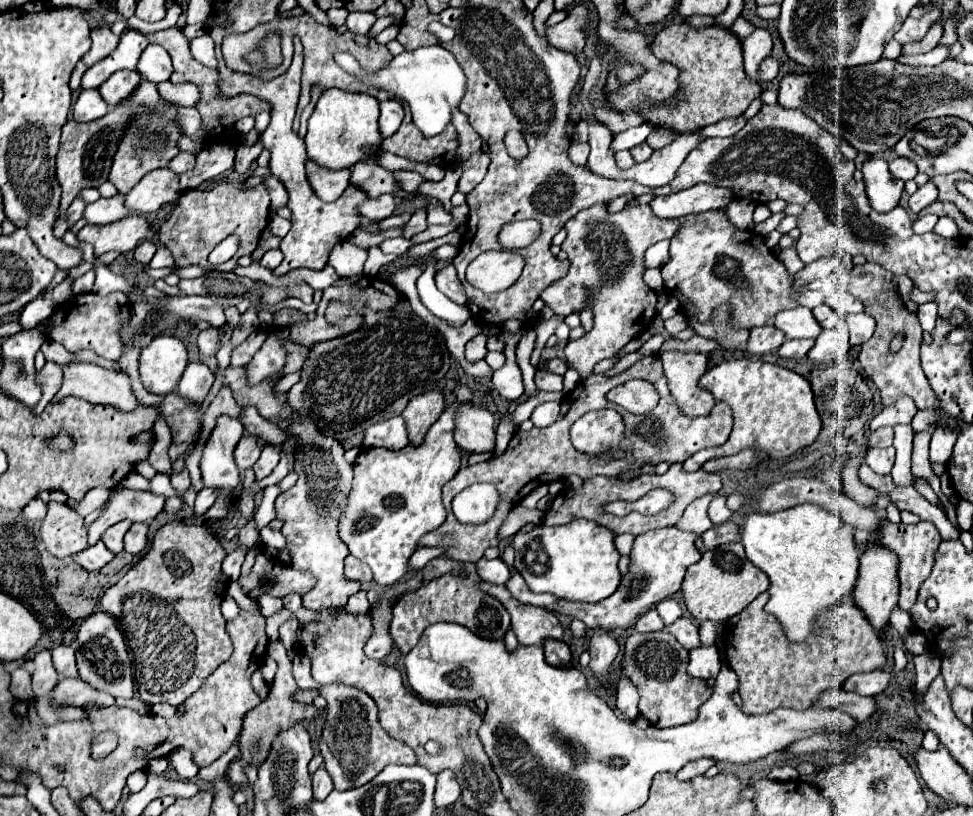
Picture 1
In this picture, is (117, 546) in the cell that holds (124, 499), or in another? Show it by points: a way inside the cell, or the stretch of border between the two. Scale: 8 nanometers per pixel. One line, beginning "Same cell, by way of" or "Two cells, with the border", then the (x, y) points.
Two cells, with the border (101, 539), (105, 530), (117, 524), (117, 522), (131, 520), (134, 523)

